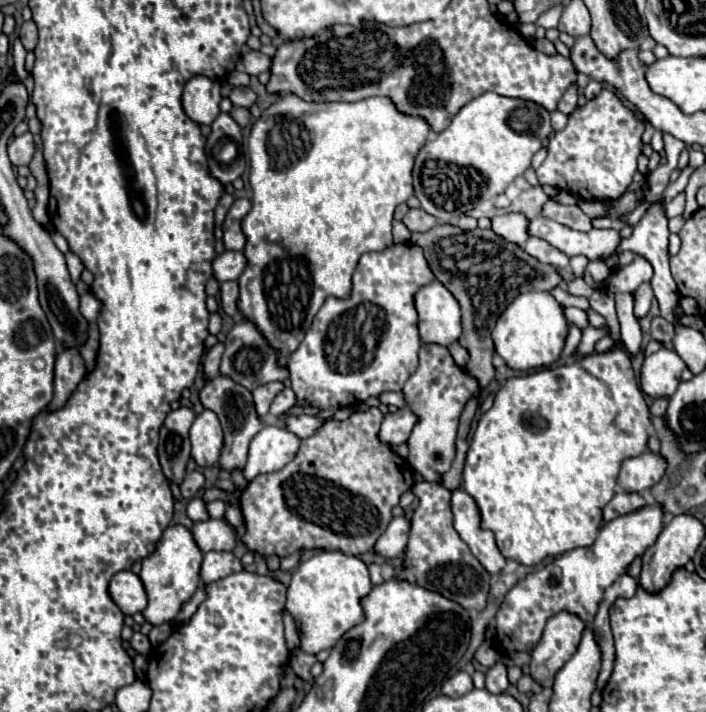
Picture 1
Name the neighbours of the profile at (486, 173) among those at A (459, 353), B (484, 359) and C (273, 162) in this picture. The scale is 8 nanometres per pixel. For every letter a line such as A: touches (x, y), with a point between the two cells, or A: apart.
A: apart
B: touches (447, 222)
C: touches (413, 163)

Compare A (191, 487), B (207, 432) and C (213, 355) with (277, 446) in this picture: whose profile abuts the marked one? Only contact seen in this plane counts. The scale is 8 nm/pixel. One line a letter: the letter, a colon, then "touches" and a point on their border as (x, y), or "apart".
A: apart
B: apart
C: apart

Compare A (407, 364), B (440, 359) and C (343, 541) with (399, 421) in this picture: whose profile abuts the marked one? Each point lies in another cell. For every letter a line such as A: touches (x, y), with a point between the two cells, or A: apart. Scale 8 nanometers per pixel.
A: apart
B: touches (415, 423)
C: touches (380, 437)

